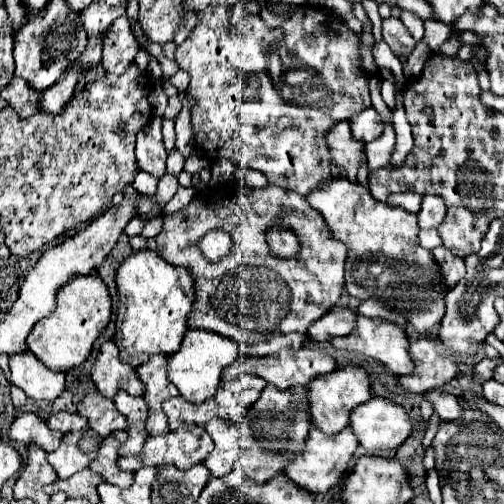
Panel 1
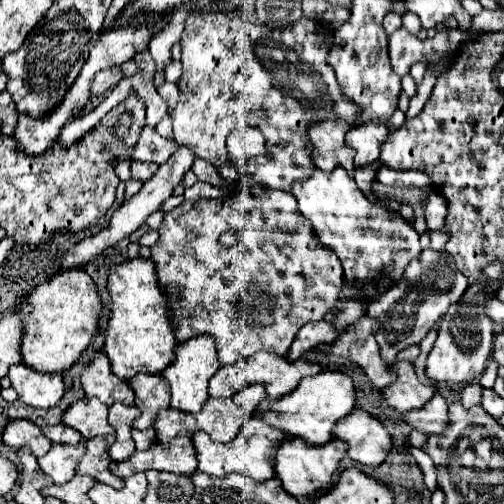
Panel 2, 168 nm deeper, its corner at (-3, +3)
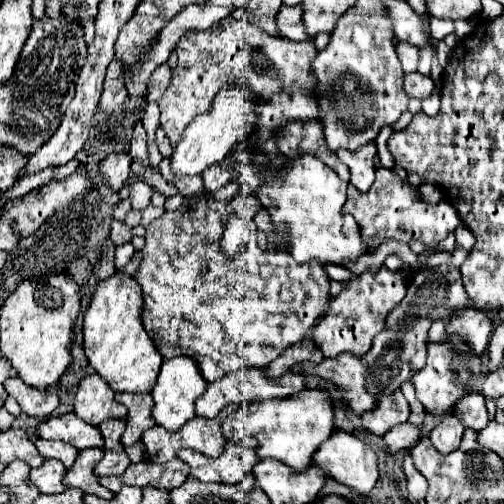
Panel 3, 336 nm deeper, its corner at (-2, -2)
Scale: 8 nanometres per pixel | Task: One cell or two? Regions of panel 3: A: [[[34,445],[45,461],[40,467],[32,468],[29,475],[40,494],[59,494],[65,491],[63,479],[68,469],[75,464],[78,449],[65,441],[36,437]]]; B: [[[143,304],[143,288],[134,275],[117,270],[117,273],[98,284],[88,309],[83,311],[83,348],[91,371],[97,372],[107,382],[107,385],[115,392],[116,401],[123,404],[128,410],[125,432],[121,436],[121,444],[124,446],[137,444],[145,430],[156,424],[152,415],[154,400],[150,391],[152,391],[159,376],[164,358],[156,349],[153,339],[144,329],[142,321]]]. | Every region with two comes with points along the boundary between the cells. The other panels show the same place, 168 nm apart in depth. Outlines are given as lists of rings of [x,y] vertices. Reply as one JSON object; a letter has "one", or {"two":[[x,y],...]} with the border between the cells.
{"A":{"two":[[45,460],[47,458],[57,458],[67,469]]},"B":{"two":[[115,392],[132,393],[149,393]]}}

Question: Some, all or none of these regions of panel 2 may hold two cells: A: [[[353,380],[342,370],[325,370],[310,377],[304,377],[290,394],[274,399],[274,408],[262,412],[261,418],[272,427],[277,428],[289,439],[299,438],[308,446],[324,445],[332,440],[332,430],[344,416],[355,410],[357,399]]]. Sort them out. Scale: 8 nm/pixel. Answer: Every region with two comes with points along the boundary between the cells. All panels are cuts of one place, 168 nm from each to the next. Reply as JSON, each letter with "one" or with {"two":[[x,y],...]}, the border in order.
{"A":"one"}

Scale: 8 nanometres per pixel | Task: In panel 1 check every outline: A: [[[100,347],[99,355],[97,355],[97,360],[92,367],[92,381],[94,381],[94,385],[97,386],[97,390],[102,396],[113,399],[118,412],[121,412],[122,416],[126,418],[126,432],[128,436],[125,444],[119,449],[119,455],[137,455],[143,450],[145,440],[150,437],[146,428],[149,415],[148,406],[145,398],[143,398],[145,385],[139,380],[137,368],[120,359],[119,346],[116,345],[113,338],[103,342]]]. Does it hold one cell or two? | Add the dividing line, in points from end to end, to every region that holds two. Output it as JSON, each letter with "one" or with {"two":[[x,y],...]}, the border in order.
{"A":{"two":[[142,396],[130,395],[121,388],[114,395],[114,398]]}}

